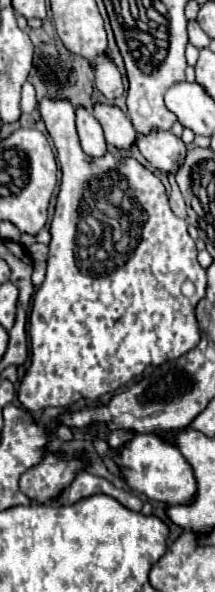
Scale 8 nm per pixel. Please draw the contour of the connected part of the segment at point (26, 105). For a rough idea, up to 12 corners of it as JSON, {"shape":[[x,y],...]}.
{"shape":[[31,83],[23,85],[21,111],[31,113],[35,109],[35,89]]}

